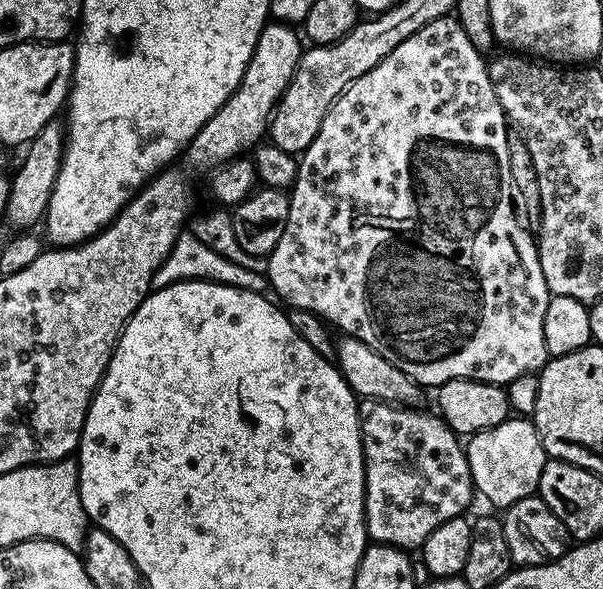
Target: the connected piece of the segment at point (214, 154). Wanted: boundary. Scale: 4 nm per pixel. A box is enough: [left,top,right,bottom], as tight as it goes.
[186,24,302,171]

